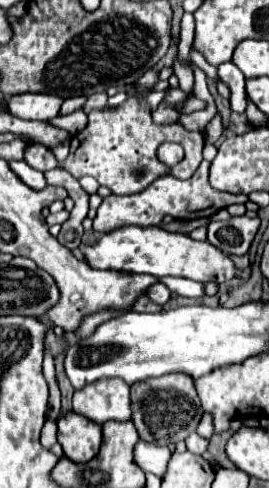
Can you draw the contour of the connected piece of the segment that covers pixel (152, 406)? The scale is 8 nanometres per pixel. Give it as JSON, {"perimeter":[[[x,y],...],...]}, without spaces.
{"perimeter":[[[168,374],[132,384],[132,420],[140,440],[150,444],[170,444],[186,438],[202,418],[200,400],[194,390],[194,380],[184,374]]]}

